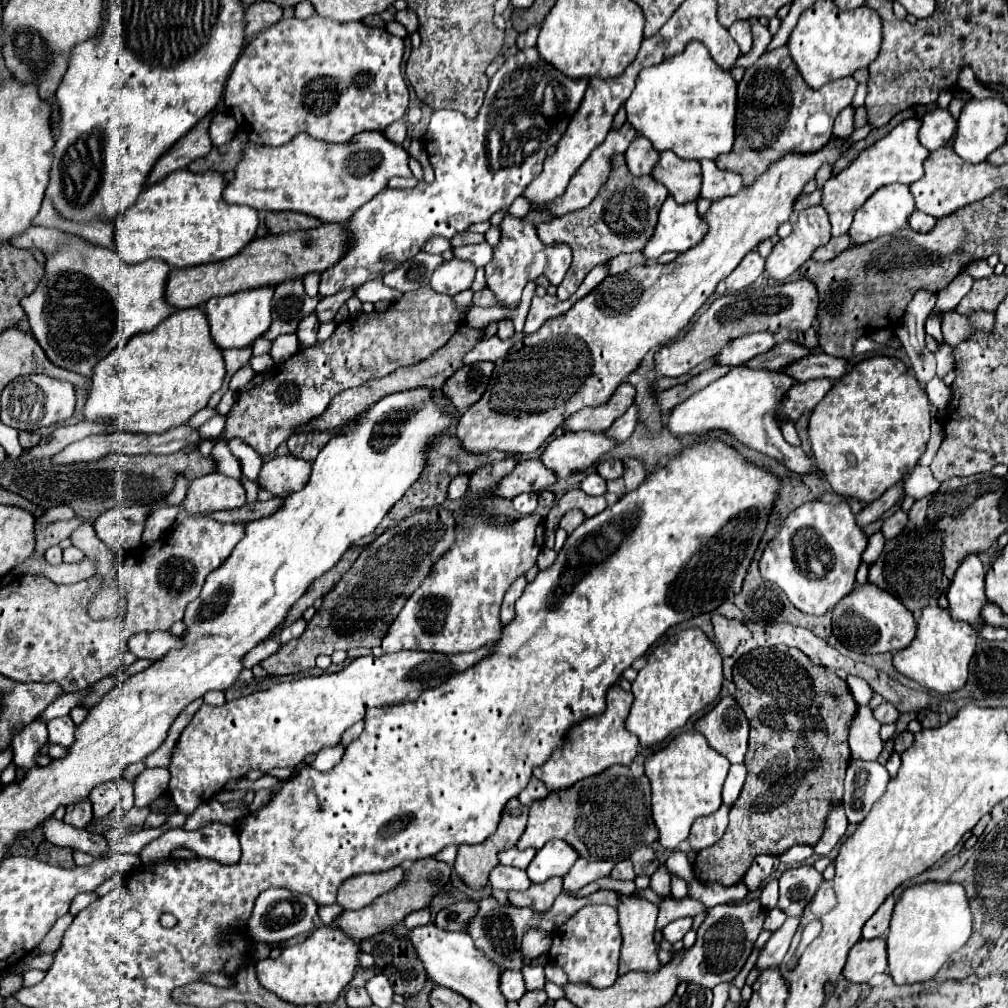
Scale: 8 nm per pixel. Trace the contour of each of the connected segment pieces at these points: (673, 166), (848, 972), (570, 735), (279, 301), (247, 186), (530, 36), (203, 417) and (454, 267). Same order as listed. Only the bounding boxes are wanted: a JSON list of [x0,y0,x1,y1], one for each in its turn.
[[652,151,702,203],[844,937,888,983],[534,685,638,791],[262,279,320,339],[222,131,412,223],[516,27,538,49],[185,407,218,428],[430,259,476,295]]

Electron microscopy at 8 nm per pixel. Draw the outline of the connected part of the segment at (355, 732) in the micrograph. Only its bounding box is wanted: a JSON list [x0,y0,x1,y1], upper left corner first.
[341,721,364,747]

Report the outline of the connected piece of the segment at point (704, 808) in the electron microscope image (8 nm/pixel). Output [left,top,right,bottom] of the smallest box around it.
[646,731,730,849]

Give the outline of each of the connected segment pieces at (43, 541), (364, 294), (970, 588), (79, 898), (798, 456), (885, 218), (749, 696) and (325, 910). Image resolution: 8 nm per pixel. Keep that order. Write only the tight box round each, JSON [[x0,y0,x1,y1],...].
[[36,517,80,553],[354,281,402,301],[948,553,988,627],[70,891,98,915],[666,365,816,473],[848,185,914,245],[694,647,858,885],[320,905,344,925]]

